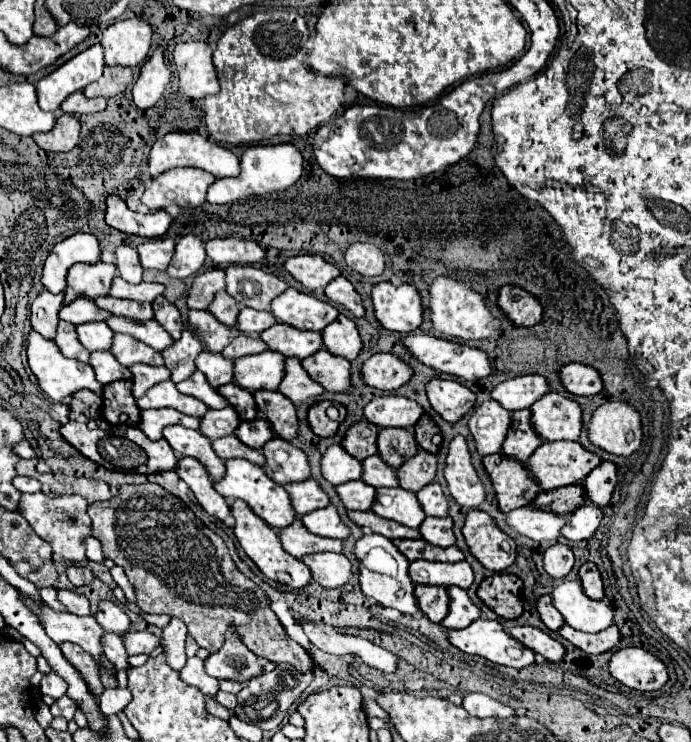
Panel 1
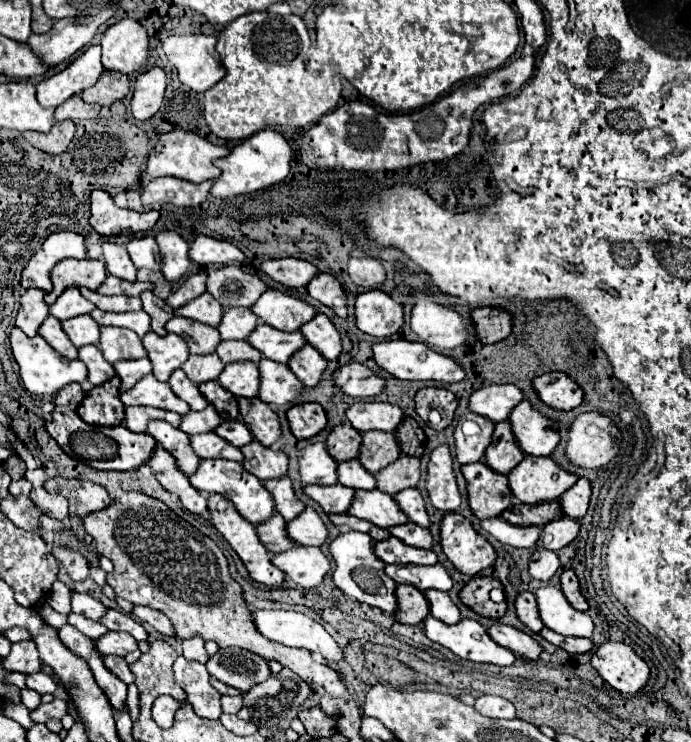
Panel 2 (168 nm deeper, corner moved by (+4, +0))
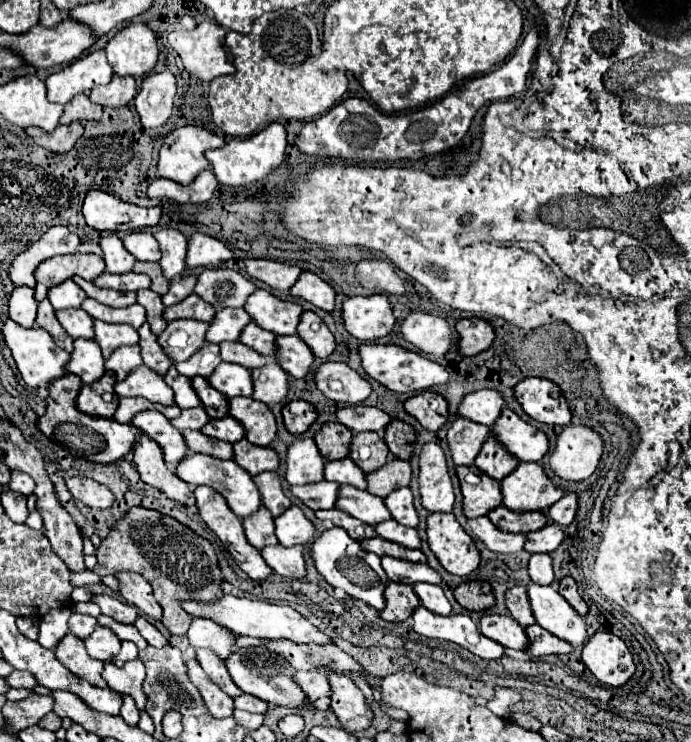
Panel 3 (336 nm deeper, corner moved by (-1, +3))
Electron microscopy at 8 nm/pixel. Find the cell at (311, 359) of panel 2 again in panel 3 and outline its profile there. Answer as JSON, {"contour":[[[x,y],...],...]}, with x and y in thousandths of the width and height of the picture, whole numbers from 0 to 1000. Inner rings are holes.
{"contour":[[[417,451],[399,454],[399,487],[420,508],[434,511],[454,489],[454,478],[449,470],[443,470],[443,465],[437,465],[437,457],[431,451]]]}

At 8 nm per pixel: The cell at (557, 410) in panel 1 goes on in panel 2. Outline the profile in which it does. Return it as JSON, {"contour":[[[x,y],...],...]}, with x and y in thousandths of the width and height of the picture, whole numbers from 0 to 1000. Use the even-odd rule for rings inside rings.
{"contour":[[[757,539],[754,544],[748,544],[737,566],[742,574],[742,585],[748,590],[748,598],[760,612],[795,615],[812,593],[806,569],[800,563],[786,561],[780,553],[774,553],[766,539]]]}

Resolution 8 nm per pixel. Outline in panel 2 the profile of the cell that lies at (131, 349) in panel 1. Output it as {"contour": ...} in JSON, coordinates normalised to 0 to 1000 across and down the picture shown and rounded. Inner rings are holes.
{"contour":[[[149,439],[143,469],[146,469],[152,485],[161,491],[166,491],[172,485],[198,485],[198,482],[213,480],[210,469],[204,464],[204,456],[192,445],[184,445],[184,442]]]}

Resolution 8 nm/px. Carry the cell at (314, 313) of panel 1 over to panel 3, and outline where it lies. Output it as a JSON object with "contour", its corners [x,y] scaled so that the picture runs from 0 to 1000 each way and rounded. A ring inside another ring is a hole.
{"contour":[[[370,389],[356,403],[353,416],[373,441],[397,451],[425,451],[431,441],[431,427],[437,422],[437,414],[431,408],[405,406],[382,389]]]}

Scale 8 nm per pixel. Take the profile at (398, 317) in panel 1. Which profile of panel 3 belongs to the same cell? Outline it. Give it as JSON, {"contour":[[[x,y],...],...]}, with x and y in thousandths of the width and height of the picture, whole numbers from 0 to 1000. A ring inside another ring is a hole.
{"contour":[[[556,398],[501,403],[495,408],[495,433],[501,446],[521,460],[556,454],[567,446],[573,435],[567,425],[567,411]]]}

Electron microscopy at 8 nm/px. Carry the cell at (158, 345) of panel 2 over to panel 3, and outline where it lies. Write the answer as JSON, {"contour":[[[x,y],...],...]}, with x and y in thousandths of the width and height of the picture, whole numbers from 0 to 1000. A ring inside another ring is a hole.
{"contour":[[[208,435],[203,443],[200,443],[200,451],[203,451],[203,473],[205,473],[205,487],[211,489],[211,495],[217,495],[220,500],[237,505],[240,497],[249,492],[249,487],[234,476],[234,468],[229,465],[226,460],[226,451],[217,446],[217,438]]]}

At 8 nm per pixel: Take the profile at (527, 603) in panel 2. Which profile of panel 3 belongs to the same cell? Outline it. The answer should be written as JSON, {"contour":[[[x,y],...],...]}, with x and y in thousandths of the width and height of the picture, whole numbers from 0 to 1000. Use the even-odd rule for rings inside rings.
{"contour":[[[750,788],[750,791],[735,794],[732,796],[732,818],[750,842],[755,842],[755,845],[773,842],[773,832],[767,826],[767,813],[761,805],[761,791]]]}

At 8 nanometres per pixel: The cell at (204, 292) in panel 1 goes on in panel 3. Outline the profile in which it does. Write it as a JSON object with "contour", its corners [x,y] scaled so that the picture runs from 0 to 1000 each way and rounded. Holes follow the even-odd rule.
{"contour":[[[281,371],[249,376],[243,395],[234,398],[234,408],[237,408],[240,414],[246,414],[246,411],[252,411],[252,408],[260,408],[266,400],[272,400],[272,398],[281,392],[281,379],[284,379]]]}

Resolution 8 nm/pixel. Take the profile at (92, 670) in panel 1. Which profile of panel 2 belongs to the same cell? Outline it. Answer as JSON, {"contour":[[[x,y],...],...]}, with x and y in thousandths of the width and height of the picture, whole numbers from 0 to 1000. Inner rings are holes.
{"contour":[[[94,841],[94,844],[85,849],[85,860],[88,860],[88,865],[91,865],[106,881],[111,881],[111,884],[120,887],[120,889],[129,887],[129,879],[132,879],[132,873],[135,873],[135,863],[129,863],[126,857],[120,857],[111,846]]]}

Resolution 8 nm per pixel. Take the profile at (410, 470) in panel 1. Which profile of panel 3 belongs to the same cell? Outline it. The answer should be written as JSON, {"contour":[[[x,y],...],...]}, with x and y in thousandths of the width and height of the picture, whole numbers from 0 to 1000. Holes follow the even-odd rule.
{"contour":[[[564,616],[547,635],[538,635],[530,640],[530,662],[547,670],[559,670],[570,659],[593,654],[596,646],[596,632],[590,621]]]}

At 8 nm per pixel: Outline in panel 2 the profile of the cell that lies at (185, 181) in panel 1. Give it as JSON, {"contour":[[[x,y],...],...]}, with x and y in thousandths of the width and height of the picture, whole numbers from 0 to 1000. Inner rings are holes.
{"contour":[[[224,240],[207,256],[204,272],[207,278],[224,278],[224,275],[288,278],[302,264],[305,248],[308,243],[282,248],[282,245],[271,245],[262,240]]]}

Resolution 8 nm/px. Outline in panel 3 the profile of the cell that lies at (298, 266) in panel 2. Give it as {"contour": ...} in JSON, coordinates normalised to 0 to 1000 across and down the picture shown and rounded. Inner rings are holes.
{"contour":[[[356,349],[353,357],[362,373],[405,392],[417,392],[434,371],[431,360],[402,354],[402,352],[388,352],[388,349]]]}

